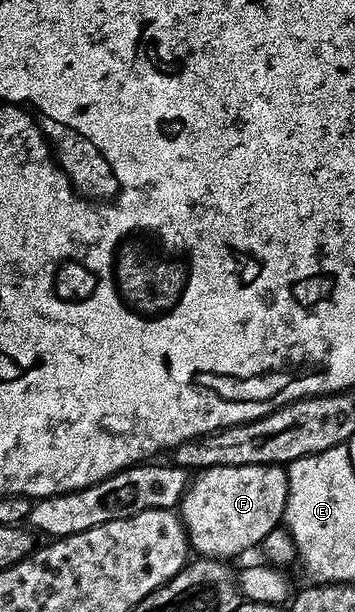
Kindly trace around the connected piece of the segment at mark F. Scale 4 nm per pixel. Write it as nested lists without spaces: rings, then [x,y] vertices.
[[[283,465],[212,466],[201,469],[195,476],[198,477],[195,480],[193,477],[187,483],[180,505],[180,515],[186,528],[186,539],[199,557],[229,561],[229,556],[238,556],[249,548],[257,549],[262,539],[283,523],[288,502],[288,478]]]

